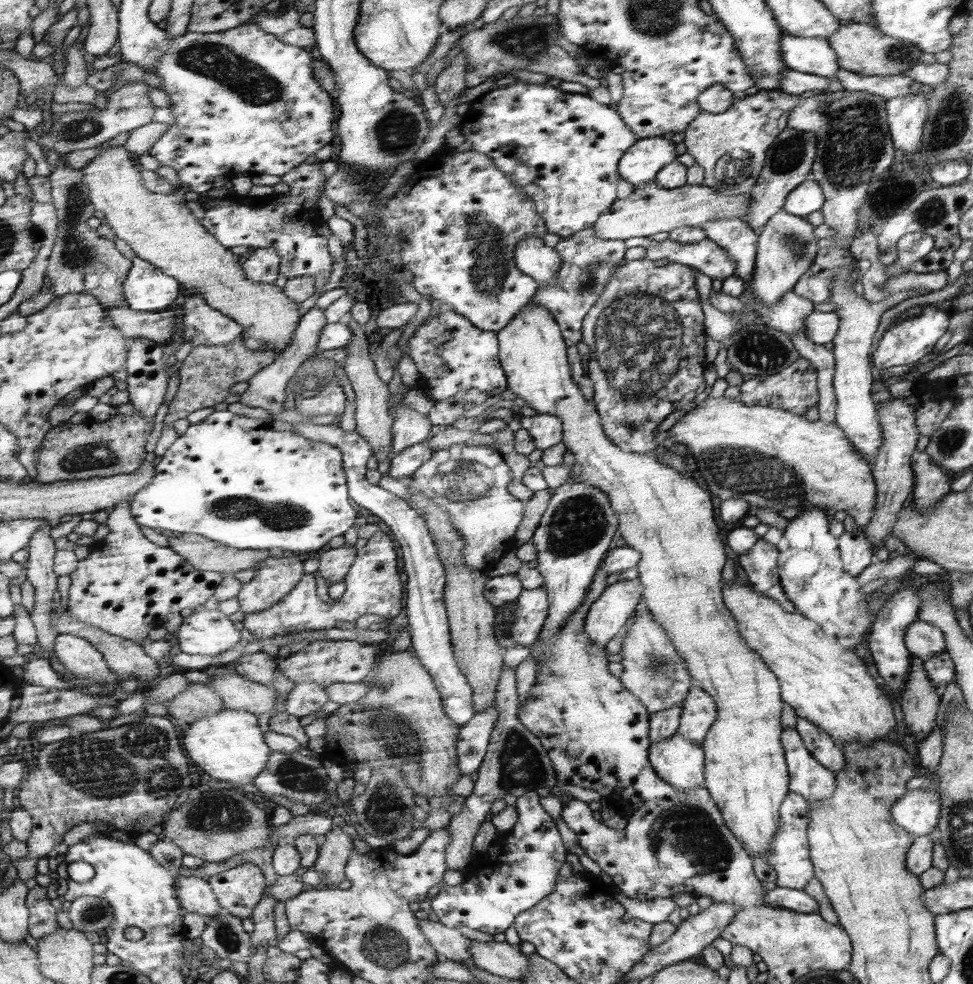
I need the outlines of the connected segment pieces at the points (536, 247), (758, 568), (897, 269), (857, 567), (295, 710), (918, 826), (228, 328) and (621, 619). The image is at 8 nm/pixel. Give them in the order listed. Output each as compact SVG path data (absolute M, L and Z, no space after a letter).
M532 237L526 239L522 243L516 245L515 263L518 268L535 278L538 285L546 285L552 283L558 275L560 269L560 254L555 248L546 246L542 239Z
M760 537L750 550L735 557L742 576L755 591L779 601L788 612L798 612L794 602L786 595L779 580L779 549Z
M912 232L902 236L896 246L896 261L887 263L888 274L891 277L910 272L912 264L928 256L928 252L935 248L935 238L922 232Z
M862 530L854 533L846 531L840 535L839 552L842 554L843 568L855 577L866 570L875 558L873 544Z
M304 681L294 684L294 689L286 697L285 712L300 719L312 713L320 714L320 709L324 709L328 702L328 694L324 687L312 681Z
M928 789L908 790L907 794L892 805L895 823L908 829L915 837L930 835L938 825L941 796Z
M186 294L182 300L182 320L184 327L180 328L184 343L190 342L192 348L196 346L222 346L243 337L244 329L230 316L226 316L219 309L212 308L199 294Z
M638 579L623 580L607 586L596 602L591 604L585 619L585 631L591 641L604 645L615 636L624 634L632 612L642 600Z

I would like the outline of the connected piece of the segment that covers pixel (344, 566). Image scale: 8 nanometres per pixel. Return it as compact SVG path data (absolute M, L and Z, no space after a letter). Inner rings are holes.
M345 544L341 547L327 547L319 553L320 565L317 570L330 586L340 582L350 570L357 555L359 545L350 547Z

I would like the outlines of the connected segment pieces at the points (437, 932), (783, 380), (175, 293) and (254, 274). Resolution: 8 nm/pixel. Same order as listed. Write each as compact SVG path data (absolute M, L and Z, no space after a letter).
M430 919L421 920L421 928L424 929L425 935L428 936L436 952L443 955L445 959L458 963L470 959L469 946L472 941L459 929L448 928L440 921Z
M799 356L792 365L766 377L753 377L740 386L739 399L746 405L786 409L797 415L805 415L808 408L818 404L819 390L816 390L816 367Z
M136 256L122 285L126 299L125 306L137 311L166 311L180 298L180 284L174 277L162 273L150 261Z
M256 248L243 264L244 274L252 282L274 284L279 277L282 258L272 248Z

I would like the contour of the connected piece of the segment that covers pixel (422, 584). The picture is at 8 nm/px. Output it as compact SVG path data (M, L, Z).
M312 423L293 424L300 436L310 440L326 442L343 453L343 468L346 469L348 490L352 500L362 508L370 510L374 516L386 523L392 536L400 545L404 557L404 570L408 575L407 611L408 628L411 634L409 651L414 652L419 662L435 680L439 693L442 694L443 709L459 727L468 723L474 716L472 708L472 686L460 671L453 653L447 610L443 599L445 587L445 568L437 555L437 547L425 520L402 498L384 490L379 485L372 485L366 480L366 462L372 458L370 443L356 431L344 431L332 425L314 425Z

